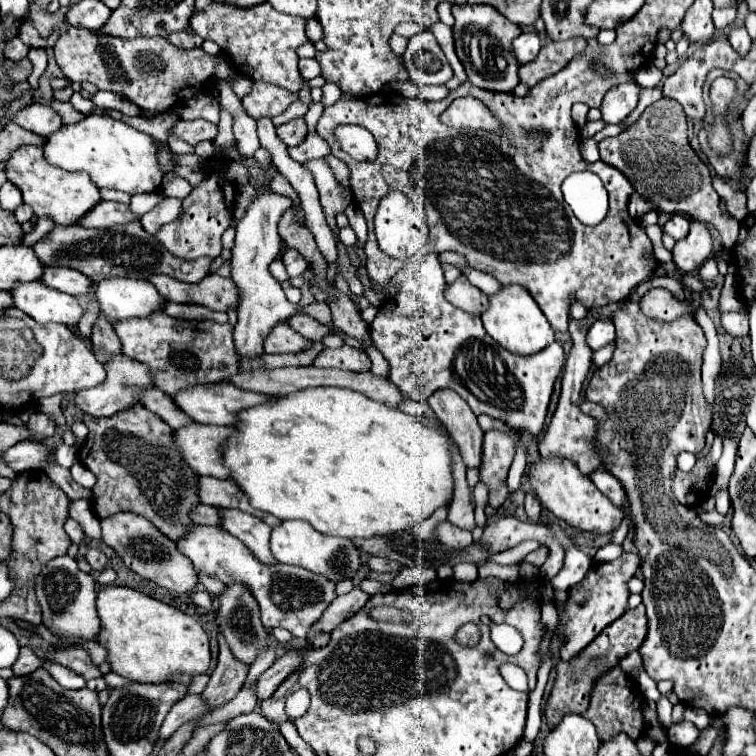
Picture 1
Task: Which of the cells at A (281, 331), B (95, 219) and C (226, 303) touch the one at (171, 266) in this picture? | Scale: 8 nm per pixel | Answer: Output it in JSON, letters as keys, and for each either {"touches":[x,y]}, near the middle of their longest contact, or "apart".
{"A":"apart","B":{"touches":[109,226]},"C":{"touches":[177,278]}}

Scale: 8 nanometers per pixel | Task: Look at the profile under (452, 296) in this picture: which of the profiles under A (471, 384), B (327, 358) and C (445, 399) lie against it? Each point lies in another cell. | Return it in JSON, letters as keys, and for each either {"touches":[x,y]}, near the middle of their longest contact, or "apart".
{"A":{"touches":[455,306]},"B":"apart","C":"apart"}

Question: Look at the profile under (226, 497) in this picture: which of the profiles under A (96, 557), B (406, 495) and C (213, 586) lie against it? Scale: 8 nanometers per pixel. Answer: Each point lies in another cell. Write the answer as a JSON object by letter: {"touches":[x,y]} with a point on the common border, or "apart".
{"A":"apart","B":{"touches":[250,502]},"C":"apart"}

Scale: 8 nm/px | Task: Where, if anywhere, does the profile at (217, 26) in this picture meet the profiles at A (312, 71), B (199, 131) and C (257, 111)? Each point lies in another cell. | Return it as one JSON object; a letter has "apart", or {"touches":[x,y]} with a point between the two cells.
{"A":{"touches":[300,71]},"B":"apart","C":{"touches":[276,86]}}

